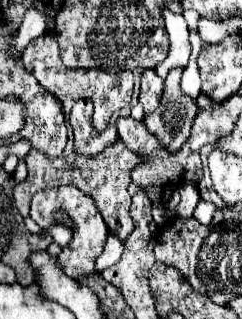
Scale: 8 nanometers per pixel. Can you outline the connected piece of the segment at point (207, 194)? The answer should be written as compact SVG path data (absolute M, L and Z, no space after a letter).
M204 169L204 177L202 177L202 181L198 183L198 189L200 189L200 197L202 197L204 201L212 201L218 209L224 209L224 203L222 203L222 199L218 197L218 193L212 191L212 183L210 183L210 173L208 173L208 169Z

